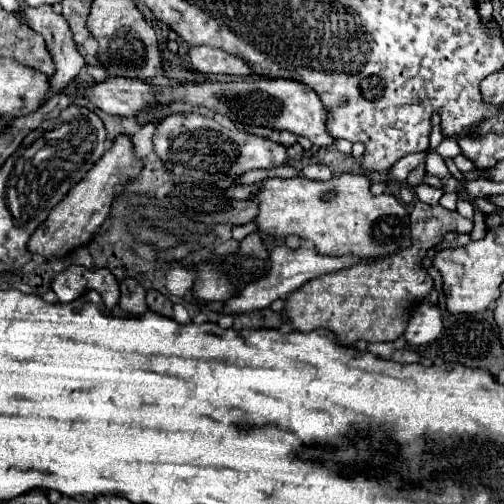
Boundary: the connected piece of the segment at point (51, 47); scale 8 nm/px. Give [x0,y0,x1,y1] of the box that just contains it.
[20,6,86,100]

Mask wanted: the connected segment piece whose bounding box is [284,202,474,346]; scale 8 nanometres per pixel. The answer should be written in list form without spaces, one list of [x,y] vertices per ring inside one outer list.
[[[416,202],[410,214],[412,246],[380,262],[358,264],[350,270],[340,270],[306,282],[302,288],[288,294],[284,304],[284,320],[300,332],[326,328],[336,334],[336,342],[340,346],[352,346],[356,340],[394,342],[406,328],[408,310],[414,304],[412,300],[426,298],[432,288],[432,280],[422,266],[426,252],[444,240],[448,232],[470,234],[472,226],[474,224],[468,218],[458,212],[450,212],[440,204],[428,206],[424,202]]]

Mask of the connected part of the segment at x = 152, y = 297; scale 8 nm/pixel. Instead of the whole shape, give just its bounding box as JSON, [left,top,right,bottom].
[146,290,172,318]

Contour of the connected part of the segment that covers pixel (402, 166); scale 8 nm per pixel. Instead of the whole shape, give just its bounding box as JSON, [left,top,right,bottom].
[390,152,426,182]

